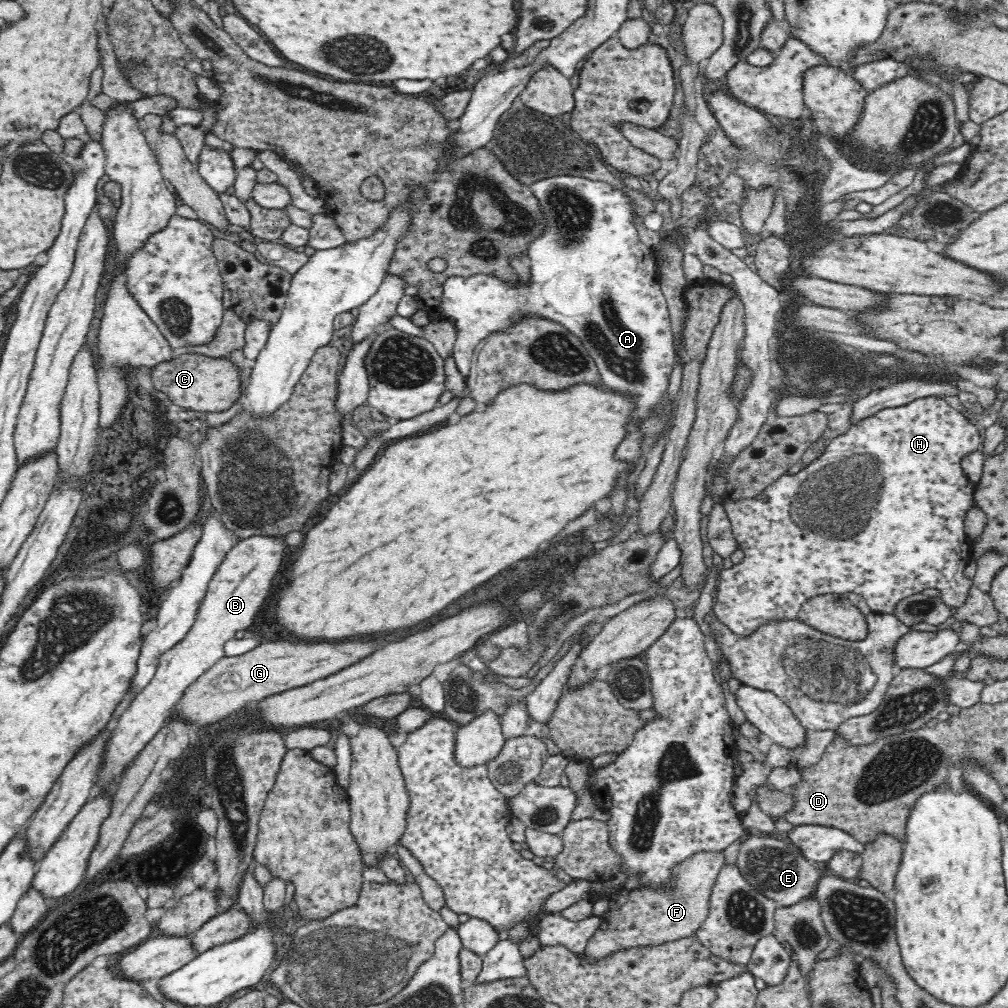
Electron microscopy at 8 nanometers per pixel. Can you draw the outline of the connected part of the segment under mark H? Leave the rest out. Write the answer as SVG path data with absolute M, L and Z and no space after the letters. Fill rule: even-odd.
M934 396L923 397L905 405L880 409L876 414L855 425L840 436L830 441L823 453L809 466L794 475L784 473L778 480L769 484L758 496L739 501L723 501L724 510L731 522L734 538L739 549L744 552L740 563L733 564L728 569L722 569L716 582L715 599L712 605L713 614L724 623L734 634L748 636L758 626L766 624L772 618L796 618L800 608L814 596L824 594L844 595L848 592L860 595L874 613L892 613L894 606L904 598L920 597L926 588L935 588L940 592L940 600L948 609L959 609L966 604L969 588L974 585L972 578L964 575L964 568L973 560L972 542L964 531L964 518L967 512L975 506L975 485L965 475L962 460L981 450L980 433L976 425L970 423L967 415L956 411L944 400Z

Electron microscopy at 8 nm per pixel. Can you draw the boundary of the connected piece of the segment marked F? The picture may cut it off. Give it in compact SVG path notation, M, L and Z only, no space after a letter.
M722 851L701 852L674 868L672 875L676 880L671 882L673 887L669 891L642 886L630 890L624 903L602 915L599 930L586 946L586 958L594 964L596 960L606 958L616 950L660 945L694 936L708 916L712 887L723 866Z

